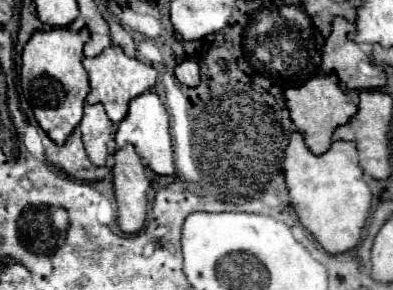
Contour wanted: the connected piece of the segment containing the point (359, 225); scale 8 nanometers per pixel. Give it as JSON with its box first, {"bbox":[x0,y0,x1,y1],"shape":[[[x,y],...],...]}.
{"bbox":[283,132,373,254],"shape":[[[293,132],[285,150],[283,172],[291,204],[301,224],[315,236],[315,240],[329,254],[341,254],[355,248],[361,238],[361,230],[365,226],[373,198],[369,184],[363,180],[363,170],[357,160],[355,144],[335,140],[325,154],[315,156],[305,146],[301,134]]]}

